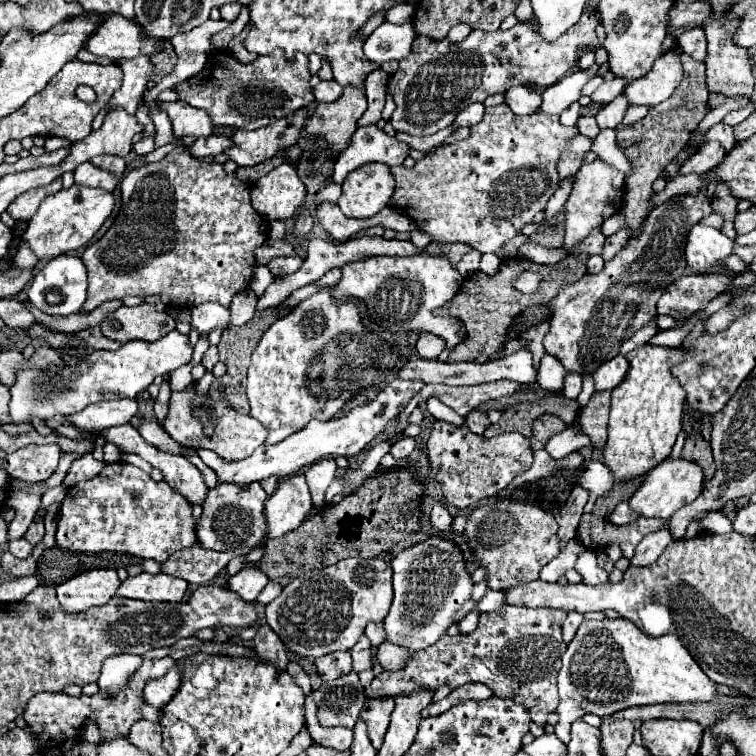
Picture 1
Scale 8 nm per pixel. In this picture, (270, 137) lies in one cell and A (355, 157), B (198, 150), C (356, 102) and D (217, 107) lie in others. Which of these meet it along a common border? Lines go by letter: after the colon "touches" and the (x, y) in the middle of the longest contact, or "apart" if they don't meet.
A: apart
B: touches (230, 145)
C: touches (305, 121)
D: touches (271, 122)

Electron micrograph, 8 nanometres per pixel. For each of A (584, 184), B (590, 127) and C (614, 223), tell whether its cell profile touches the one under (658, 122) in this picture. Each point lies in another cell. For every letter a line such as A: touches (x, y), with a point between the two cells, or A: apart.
A: touches (623, 192)
B: apart
C: touches (624, 216)

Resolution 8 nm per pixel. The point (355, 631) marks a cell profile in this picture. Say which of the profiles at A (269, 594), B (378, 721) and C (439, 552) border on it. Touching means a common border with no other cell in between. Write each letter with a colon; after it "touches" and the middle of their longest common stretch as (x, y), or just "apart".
A: touches (276, 597)
B: apart
C: touches (392, 593)

